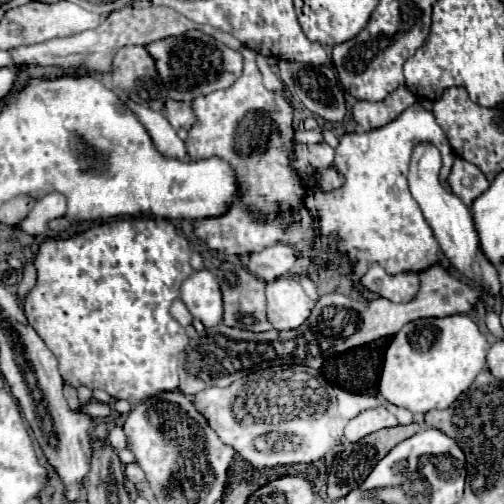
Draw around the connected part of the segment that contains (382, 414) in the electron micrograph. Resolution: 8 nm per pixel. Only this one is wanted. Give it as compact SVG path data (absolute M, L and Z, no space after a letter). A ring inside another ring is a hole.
M370 408L370 410L364 410L360 412L356 418L352 418L346 428L344 428L344 436L346 440L350 442L358 442L360 438L372 434L372 432L378 432L382 428L388 428L388 426L396 426L398 420L392 412L388 412L386 408Z

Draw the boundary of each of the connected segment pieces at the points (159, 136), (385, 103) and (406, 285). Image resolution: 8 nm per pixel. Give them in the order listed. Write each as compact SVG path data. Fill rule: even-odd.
M126 100L126 106L138 116L140 124L146 128L146 132L150 134L160 154L164 154L166 158L174 158L174 160L186 160L184 142L176 136L176 130L170 126L170 122L164 118L162 112L148 110L146 106L140 106L132 100Z
M400 86L380 102L356 102L354 120L364 130L376 130L392 122L394 118L398 118L414 102L416 102L416 96L406 86Z
M372 264L368 272L360 278L360 286L368 292L388 298L390 302L410 302L418 292L418 274L400 272L392 276L382 266Z

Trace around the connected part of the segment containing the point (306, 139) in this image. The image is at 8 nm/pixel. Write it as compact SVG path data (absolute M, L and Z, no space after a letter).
M319 127L315 130L302 130L301 132L300 129L297 129L295 131L295 140L302 144L322 144L324 142L322 129Z

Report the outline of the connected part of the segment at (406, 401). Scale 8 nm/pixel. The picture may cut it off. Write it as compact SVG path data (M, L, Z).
M456 314L448 318L422 318L408 322L390 342L386 350L384 370L380 378L380 394L394 406L406 408L412 414L426 414L430 410L444 410L456 402L456 398L470 388L474 378L486 366L486 350L488 342L478 326L466 314Z

